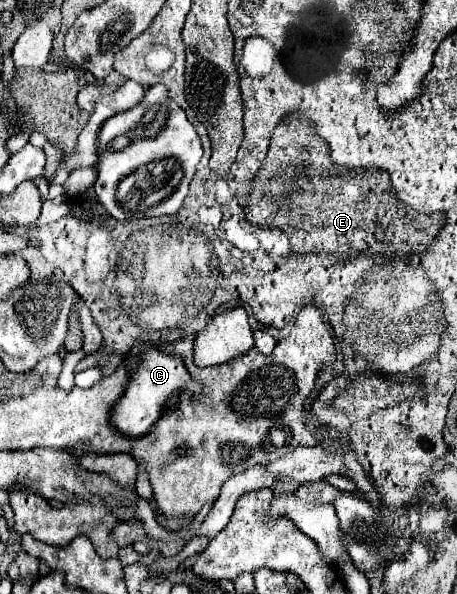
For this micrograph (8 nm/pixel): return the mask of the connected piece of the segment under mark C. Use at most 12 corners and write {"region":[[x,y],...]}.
{"region":[[141,354],[109,422],[141,438],[173,394],[201,396],[183,358]]}

